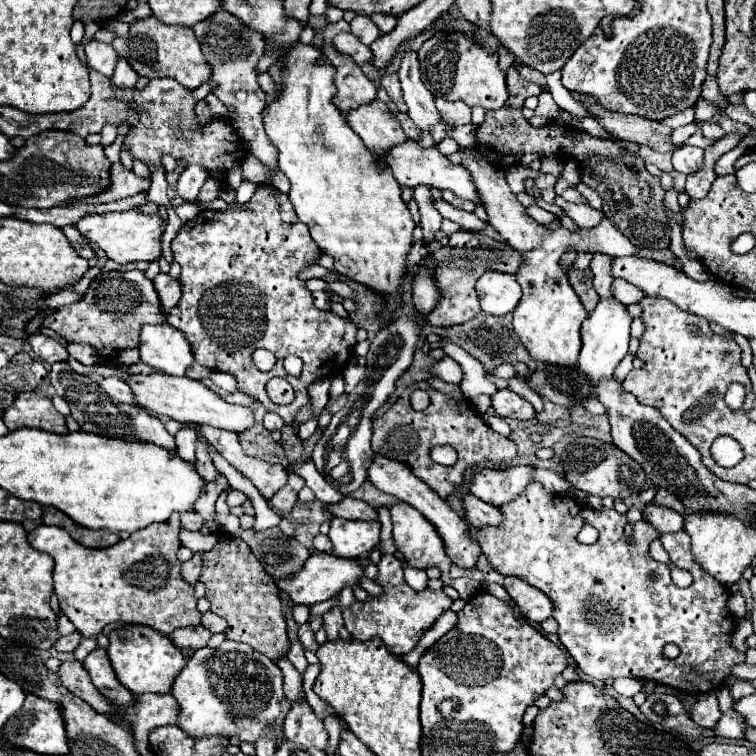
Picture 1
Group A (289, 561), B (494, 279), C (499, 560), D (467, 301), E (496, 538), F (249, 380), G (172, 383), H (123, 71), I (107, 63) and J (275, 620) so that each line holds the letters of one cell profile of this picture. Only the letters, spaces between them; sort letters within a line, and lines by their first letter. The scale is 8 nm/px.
A
B
C E
D
F
G
H
I
J

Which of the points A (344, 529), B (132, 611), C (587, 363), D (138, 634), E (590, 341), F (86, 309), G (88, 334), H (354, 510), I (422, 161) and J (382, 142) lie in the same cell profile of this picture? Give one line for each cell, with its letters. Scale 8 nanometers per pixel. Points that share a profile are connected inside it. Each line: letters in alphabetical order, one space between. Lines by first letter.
A
B
C E
D
F G
H
I
J

